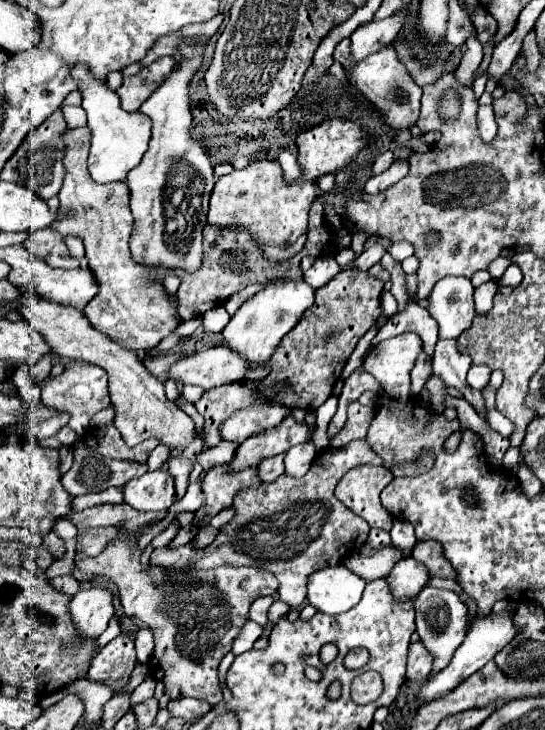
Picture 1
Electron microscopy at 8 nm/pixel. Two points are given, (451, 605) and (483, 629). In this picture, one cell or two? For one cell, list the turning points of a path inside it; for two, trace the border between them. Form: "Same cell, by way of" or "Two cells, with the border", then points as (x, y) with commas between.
Two cells, with the border (425, 586), (430, 586), (430, 588), (440, 588), (443, 590), (453, 590), (459, 596), (459, 598), (461, 598), (461, 601), (467, 606), (469, 619)

